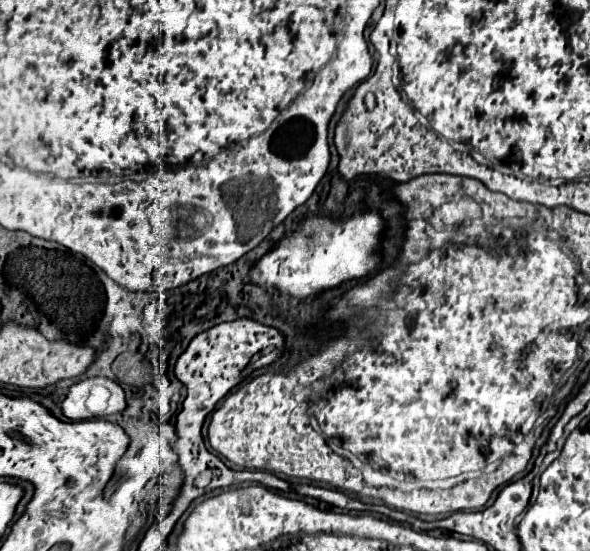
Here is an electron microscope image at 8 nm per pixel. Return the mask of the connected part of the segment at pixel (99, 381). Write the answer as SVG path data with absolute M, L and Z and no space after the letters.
M88 378L70 386L62 402L62 414L74 422L118 414L124 408L124 390L108 378Z

